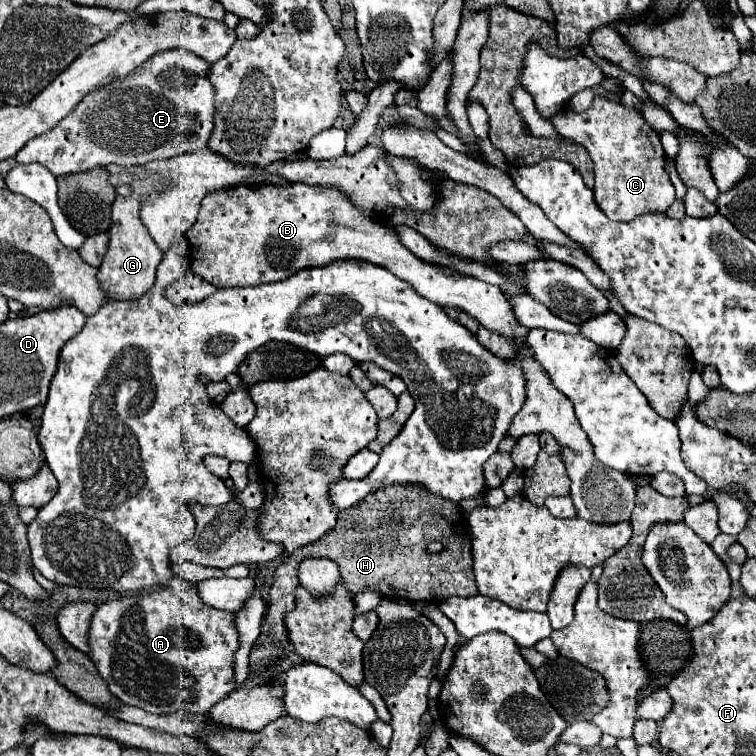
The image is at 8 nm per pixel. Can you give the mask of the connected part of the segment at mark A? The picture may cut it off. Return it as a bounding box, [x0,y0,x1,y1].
[87,576,239,714]

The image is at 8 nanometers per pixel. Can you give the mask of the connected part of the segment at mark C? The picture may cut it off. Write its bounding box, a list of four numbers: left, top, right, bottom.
[551,96,675,220]

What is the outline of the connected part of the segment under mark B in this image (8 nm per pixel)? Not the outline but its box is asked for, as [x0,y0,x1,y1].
[187,182,527,346]

